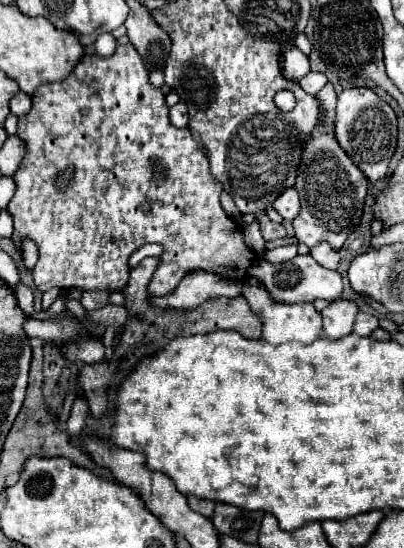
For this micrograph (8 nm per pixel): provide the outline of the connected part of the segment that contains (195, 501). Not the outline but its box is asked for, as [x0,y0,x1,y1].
[187,495,215,517]

